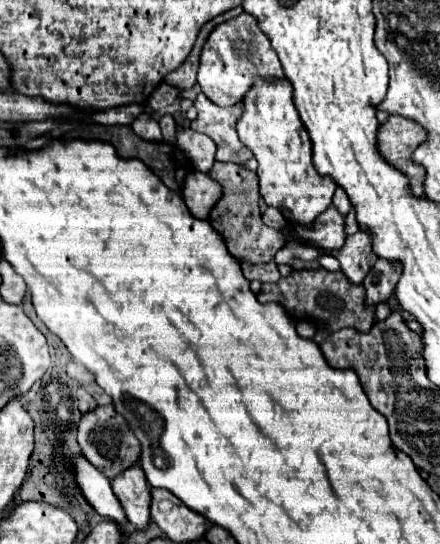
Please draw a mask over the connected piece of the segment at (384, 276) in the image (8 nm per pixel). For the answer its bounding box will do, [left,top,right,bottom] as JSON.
[363,260,399,306]

